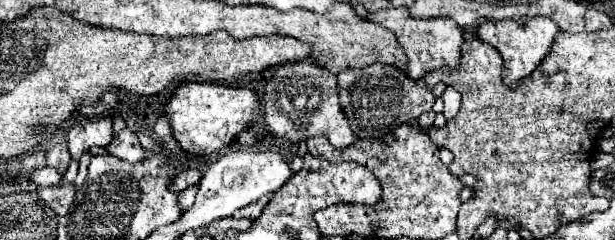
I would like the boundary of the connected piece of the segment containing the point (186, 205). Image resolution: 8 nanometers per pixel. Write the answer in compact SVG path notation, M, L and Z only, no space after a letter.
M189 186L185 188L181 194L179 194L179 202L181 202L181 210L189 210L193 206L193 200L195 200L195 194L197 194L197 186Z

